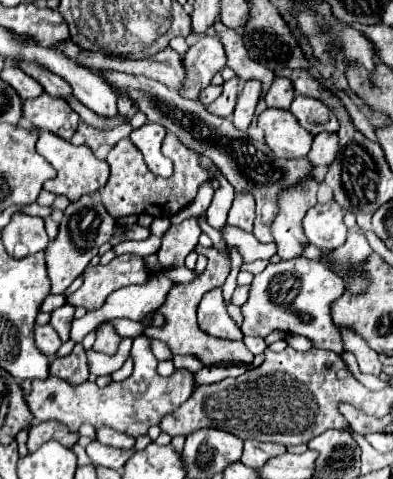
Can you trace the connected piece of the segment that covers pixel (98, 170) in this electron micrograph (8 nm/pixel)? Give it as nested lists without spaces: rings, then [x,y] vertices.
[[[40,131],[40,137],[38,137],[38,143],[36,143],[36,149],[38,153],[56,169],[56,179],[52,183],[44,183],[44,189],[54,193],[54,195],[64,195],[68,197],[70,201],[78,201],[82,195],[92,195],[96,193],[100,187],[106,185],[108,181],[108,163],[106,161],[100,161],[94,157],[94,153],[86,147],[86,145],[72,145],[64,139],[60,139],[58,135],[54,133],[48,133],[48,131]]]

